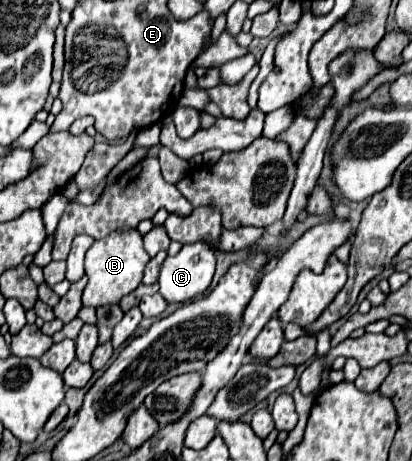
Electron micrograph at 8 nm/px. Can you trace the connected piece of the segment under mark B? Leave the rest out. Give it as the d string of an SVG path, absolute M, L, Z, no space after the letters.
M125 230L123 234L121 232L113 232L101 240L95 240L93 246L87 250L87 256L85 256L85 276L89 278L85 290L83 290L83 306L93 306L93 308L99 308L99 306L109 306L109 304L119 304L119 300L127 294L131 294L139 284L141 284L141 278L143 278L143 270L147 266L147 262L151 260L151 256L145 252L143 248L143 238L139 236L137 230Z

